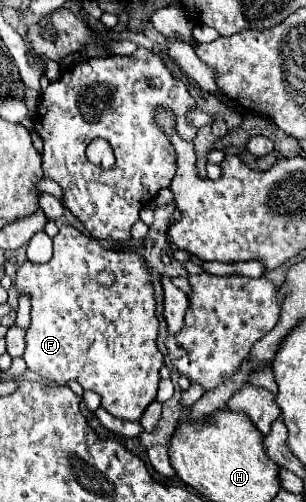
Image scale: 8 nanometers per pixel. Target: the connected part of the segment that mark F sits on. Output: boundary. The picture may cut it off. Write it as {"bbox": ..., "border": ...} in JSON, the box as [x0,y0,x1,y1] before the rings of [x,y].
{"bbox":[16,226,164,422],"border":[[[62,226],[58,236],[54,238],[54,256],[50,262],[46,264],[30,264],[30,262],[24,262],[20,268],[18,268],[18,274],[16,274],[16,288],[20,294],[30,294],[32,298],[32,322],[30,322],[30,328],[26,330],[26,352],[24,352],[24,360],[28,364],[28,368],[36,374],[40,374],[42,378],[46,380],[52,380],[56,382],[58,386],[64,386],[68,384],[70,380],[76,380],[84,390],[94,390],[102,396],[102,406],[116,418],[122,418],[122,420],[130,420],[130,422],[138,422],[146,410],[146,406],[150,402],[156,400],[156,390],[158,390],[158,380],[160,380],[160,374],[158,370],[164,366],[164,358],[156,346],[156,336],[158,336],[158,320],[154,316],[154,290],[150,286],[150,274],[148,274],[148,268],[146,268],[146,262],[134,254],[134,252],[116,252],[116,250],[106,250],[102,248],[94,238],[78,232],[76,228],[72,226]]]}

